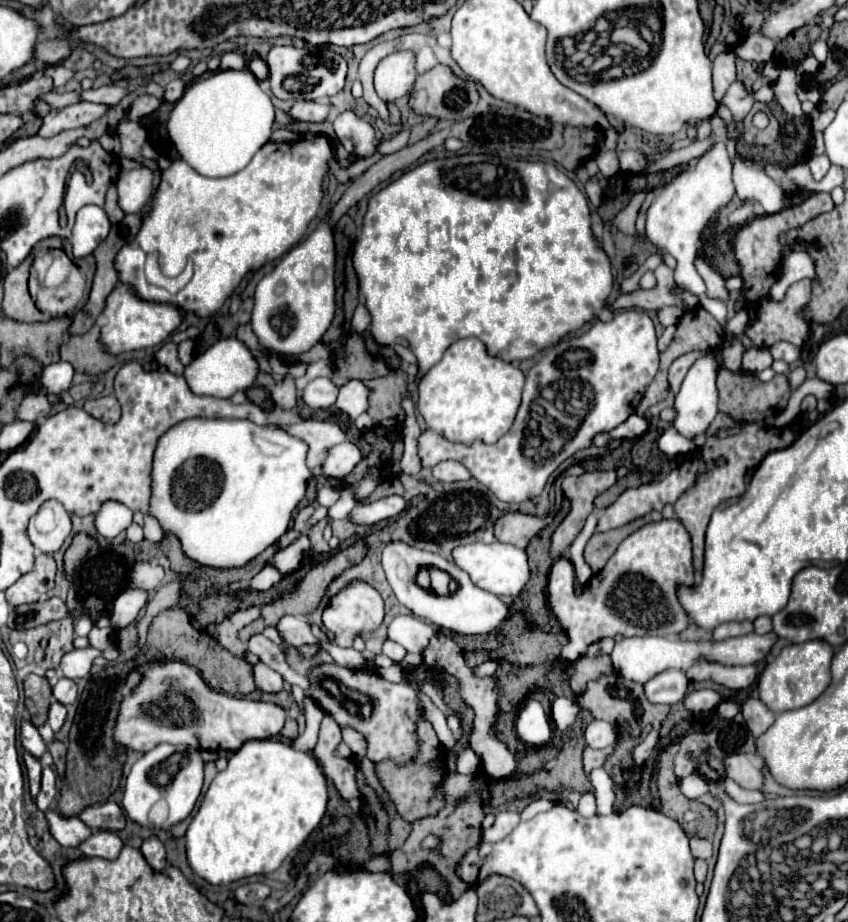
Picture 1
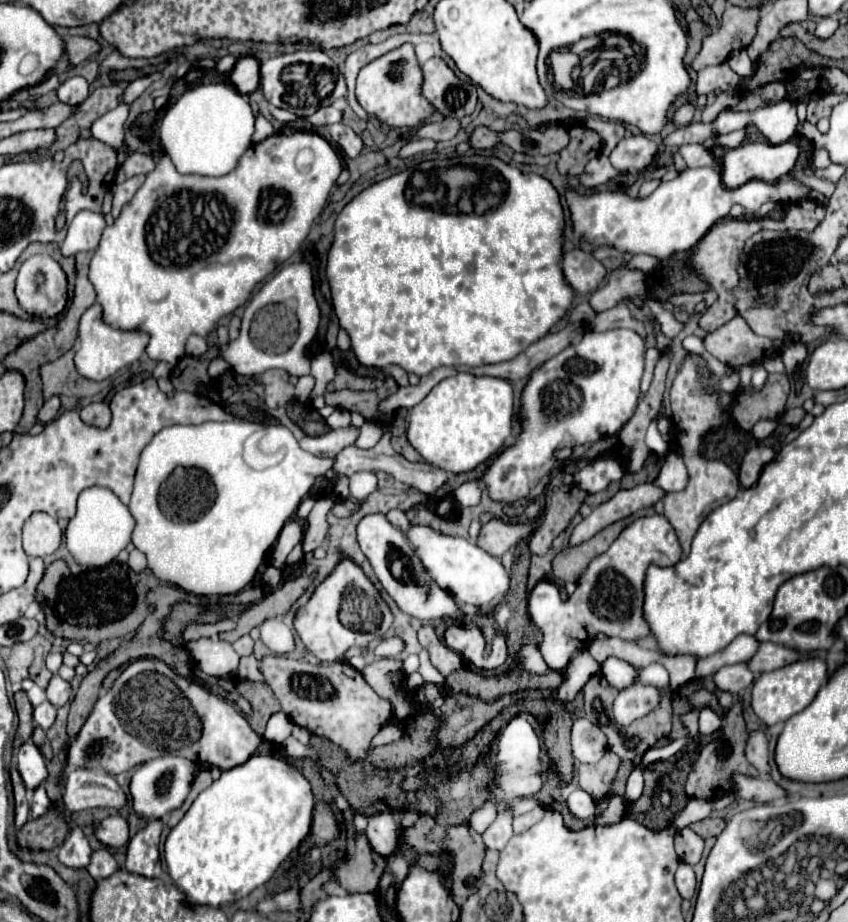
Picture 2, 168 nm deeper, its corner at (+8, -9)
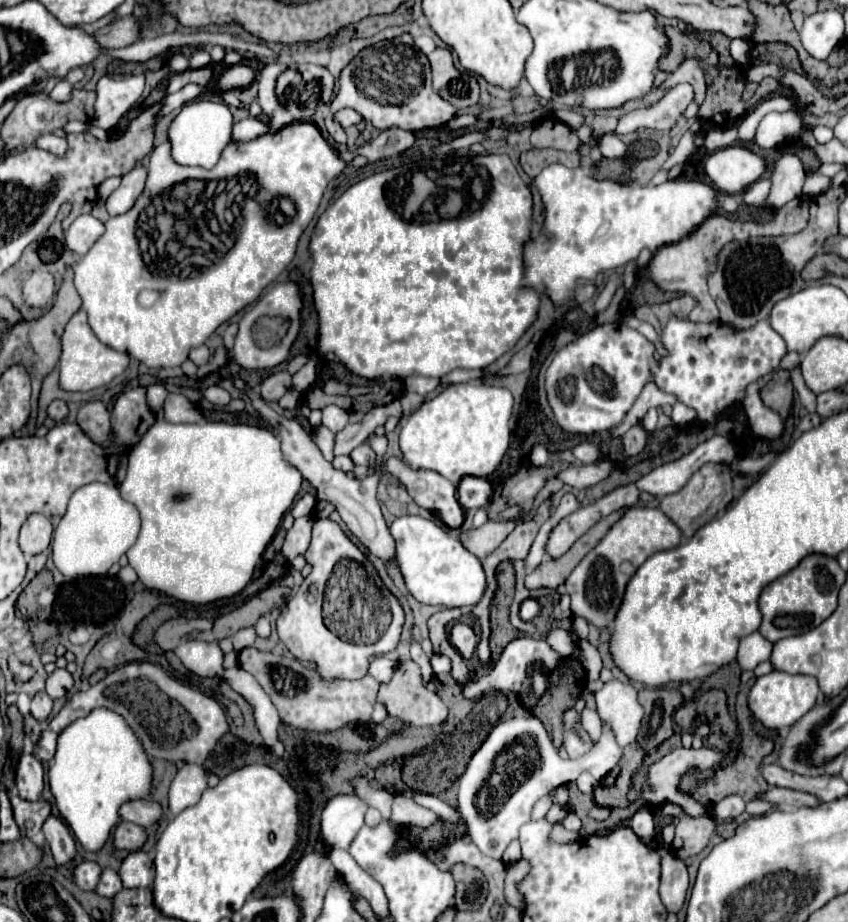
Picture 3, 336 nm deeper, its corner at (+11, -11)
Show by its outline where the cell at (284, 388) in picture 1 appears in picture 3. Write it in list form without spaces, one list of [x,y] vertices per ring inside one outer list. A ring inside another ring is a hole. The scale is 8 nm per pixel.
[[[276,372],[260,384],[260,396],[268,404],[276,404],[290,388],[292,388],[292,376],[288,372]]]

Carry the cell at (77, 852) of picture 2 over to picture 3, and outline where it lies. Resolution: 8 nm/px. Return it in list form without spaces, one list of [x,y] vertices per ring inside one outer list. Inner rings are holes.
[[[80,862],[74,866],[72,874],[74,874],[74,882],[82,888],[82,890],[94,890],[98,884],[98,876],[100,876],[102,868],[96,862]]]

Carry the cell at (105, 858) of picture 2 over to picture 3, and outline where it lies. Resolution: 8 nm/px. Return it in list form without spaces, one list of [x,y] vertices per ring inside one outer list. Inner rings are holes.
[[[104,868],[102,874],[100,874],[100,882],[96,886],[96,892],[100,896],[106,896],[106,898],[112,898],[116,892],[122,890],[122,880],[118,876],[118,872],[114,872],[112,868]]]

